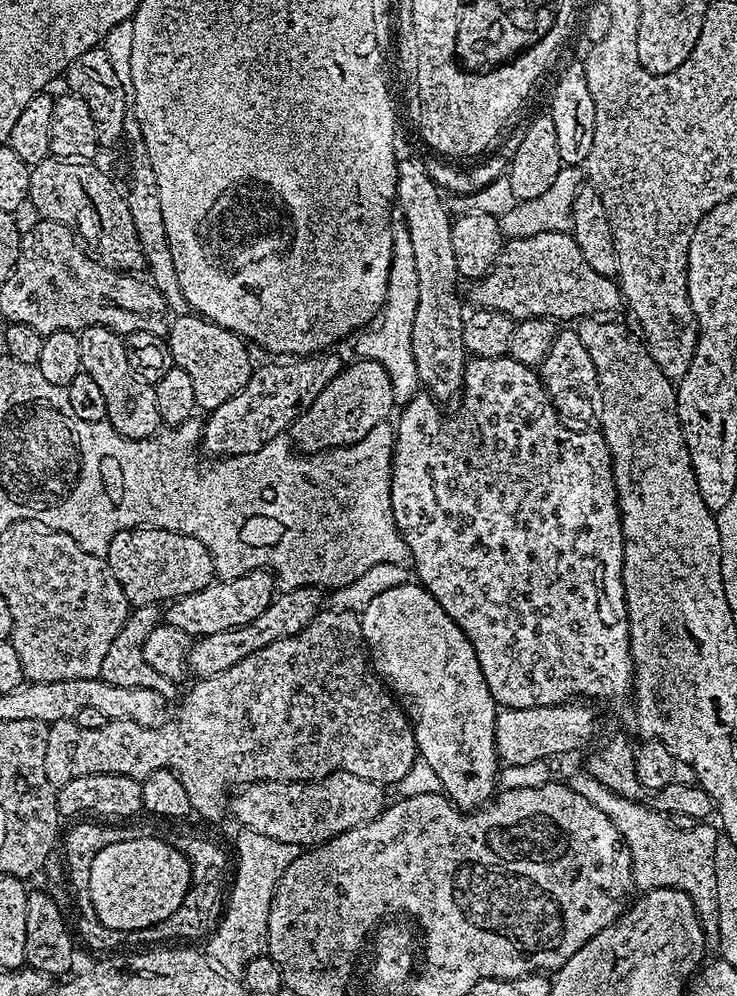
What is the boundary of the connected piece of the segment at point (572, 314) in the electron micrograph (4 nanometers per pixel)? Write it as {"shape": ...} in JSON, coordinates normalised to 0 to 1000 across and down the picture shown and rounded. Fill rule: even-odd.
{"shape":[[[742,233],[707,241],[689,241],[668,272],[645,282],[639,289],[642,306],[673,309],[701,323],[719,317],[748,317],[756,323],[782,323],[799,315],[830,315],[825,313],[844,305],[840,284],[834,280],[806,275],[806,270],[795,267],[795,259],[790,259],[782,240],[771,233]]]}

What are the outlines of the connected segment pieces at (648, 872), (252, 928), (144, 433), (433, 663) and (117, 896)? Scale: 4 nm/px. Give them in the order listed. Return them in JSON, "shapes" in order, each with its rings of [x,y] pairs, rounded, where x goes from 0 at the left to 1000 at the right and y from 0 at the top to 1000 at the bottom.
{"shapes":[[[[893,813],[889,819],[879,819],[879,851],[863,851],[863,858],[858,860],[859,889],[870,897],[883,896],[887,892],[913,892],[931,898],[950,919],[955,943],[961,946],[972,946],[977,942],[974,882],[969,878],[974,835],[967,831],[955,825],[946,825],[942,833],[915,833],[905,818]]],[[[331,831],[326,835],[320,841],[320,859],[318,855],[318,888],[315,890],[313,887],[299,929],[277,950],[282,962],[301,976],[318,982],[330,979],[339,965],[360,957],[370,898],[383,878],[410,854],[403,847],[377,845],[376,842],[350,837],[349,834]]],[[[129,325],[125,329],[113,330],[107,339],[111,343],[111,372],[122,376],[138,392],[147,413],[144,421],[153,432],[174,442],[197,442],[199,438],[210,438],[218,429],[212,392],[208,387],[189,382],[182,371],[176,371],[164,334]]],[[[555,584],[545,588],[535,588],[535,592],[524,592],[520,596],[513,596],[513,600],[506,600],[502,608],[497,608],[493,614],[487,615],[488,628],[494,634],[494,644],[499,647],[499,654],[505,670],[510,672],[517,683],[539,700],[548,699],[547,706],[551,708],[552,714],[556,716],[556,722],[560,731],[564,733],[564,753],[571,764],[581,766],[581,771],[589,778],[597,782],[601,798],[609,800],[615,807],[626,813],[640,813],[647,809],[655,809],[669,802],[673,791],[673,767],[676,768],[676,760],[673,757],[673,717],[676,708],[673,702],[665,697],[665,693],[659,689],[659,681],[651,672],[649,661],[643,657],[643,649],[632,641],[632,637],[620,629],[611,620],[611,616],[605,616],[605,612],[600,612],[600,608],[592,603],[579,590],[564,584]]],[[[190,839],[186,843],[166,841],[144,853],[133,853],[128,865],[122,869],[119,893],[128,906],[130,921],[137,928],[149,934],[186,936],[201,932],[205,928],[218,928],[231,918],[242,914],[242,910],[255,897],[255,889],[261,886],[261,868],[248,854],[244,855],[233,847],[223,843],[210,843],[206,839]]]]}

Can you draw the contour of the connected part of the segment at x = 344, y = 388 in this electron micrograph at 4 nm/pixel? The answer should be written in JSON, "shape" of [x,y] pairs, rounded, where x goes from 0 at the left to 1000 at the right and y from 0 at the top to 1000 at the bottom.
{"shape":[[[484,360],[482,364],[474,369],[472,366],[463,368],[461,374],[440,389],[437,396],[431,396],[431,400],[426,400],[426,404],[396,426],[395,445],[408,455],[433,456],[468,450],[471,446],[497,440],[507,428],[522,425],[533,417],[532,388],[524,371],[505,361]]]}

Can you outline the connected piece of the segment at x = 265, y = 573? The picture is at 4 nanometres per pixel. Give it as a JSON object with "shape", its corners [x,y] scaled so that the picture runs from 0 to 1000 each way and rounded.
{"shape":[[[364,572],[335,574],[316,582],[294,581],[263,596],[252,596],[232,603],[221,611],[224,614],[220,622],[221,626],[236,629],[236,633],[247,633],[258,641],[301,637],[301,633],[318,633],[345,624],[345,620],[350,620],[350,616],[355,616],[355,612],[366,608],[376,590],[370,575]]]}

